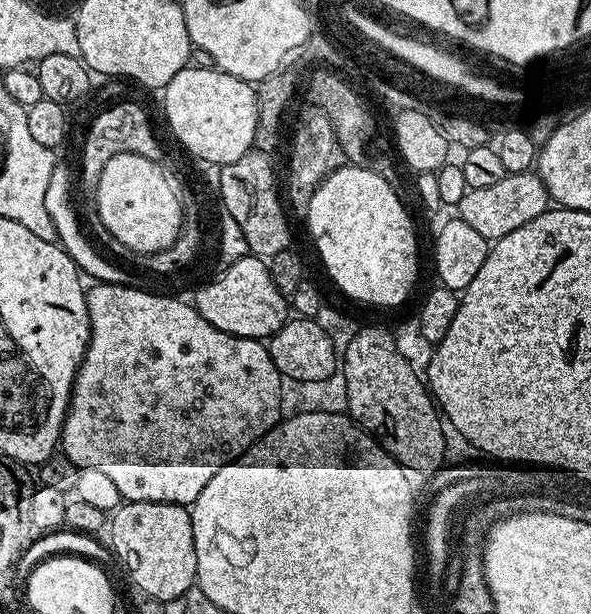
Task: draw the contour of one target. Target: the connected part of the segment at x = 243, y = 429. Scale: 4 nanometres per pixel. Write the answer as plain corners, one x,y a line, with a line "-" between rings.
100,282
86,291
87,316
91,326
91,337
87,341
87,350
83,354
83,359
79,361
79,370
75,373
75,382
71,385
71,398
67,403
67,414
63,417
61,452
80,470
98,468
104,476
110,476
123,502
175,502
179,506
190,507
191,503
197,500
197,496
201,496
201,488
205,488
205,484
209,484
209,480
213,480
213,476
217,476
217,472
221,472
225,463
236,461
249,447
254,446
260,438
264,438
281,421
281,415
284,413
281,404
281,388
283,387
284,377
279,374
278,368
274,366
274,362
270,358
268,347
260,339
242,338
241,336
233,336
229,332
221,332
217,328
213,328
213,324
209,324
209,320
205,320
205,316
198,314
190,301
182,302
179,298
166,298
163,294
150,294
147,290
138,290
136,286
135,284
119,285
117,283

